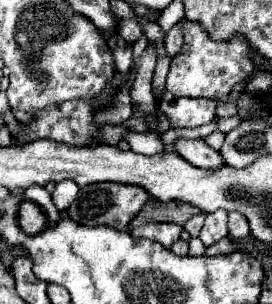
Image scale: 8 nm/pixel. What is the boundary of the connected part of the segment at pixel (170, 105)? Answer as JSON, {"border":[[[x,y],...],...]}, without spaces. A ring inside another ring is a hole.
{"border":[[[164,92],[160,96],[158,108],[172,120],[174,126],[180,126],[180,128],[196,128],[216,118],[214,100],[178,98],[178,96],[172,96],[170,92]]]}

